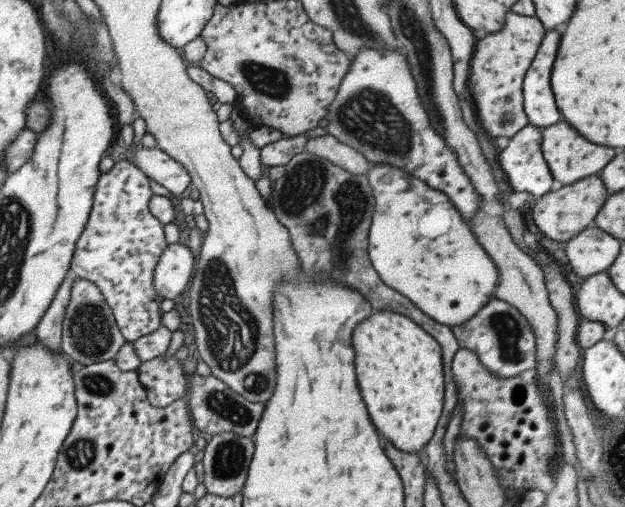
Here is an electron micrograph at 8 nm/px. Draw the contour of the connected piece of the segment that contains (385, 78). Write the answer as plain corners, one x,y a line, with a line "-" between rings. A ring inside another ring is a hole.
361,49
349,64
332,102
327,109
327,117
324,117
327,120
324,127
327,134
360,153
369,163
386,163
391,167
404,169
411,177
425,182
429,188
444,193
460,213
461,219
470,223
474,213
478,211
482,195
475,193
475,187
469,185
469,178
465,177
458,164
454,149
430,126
429,117
425,115
425,109
417,95
405,53
401,49

